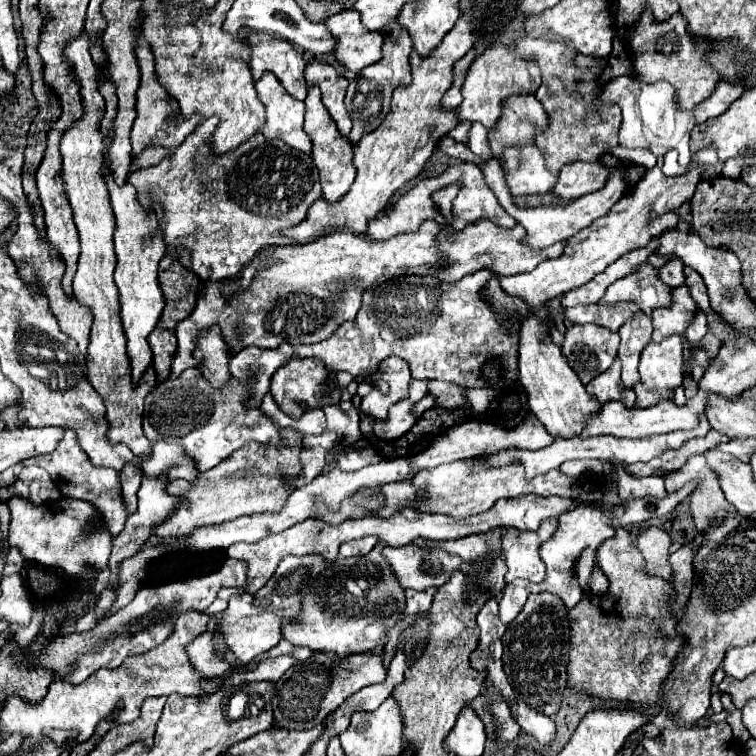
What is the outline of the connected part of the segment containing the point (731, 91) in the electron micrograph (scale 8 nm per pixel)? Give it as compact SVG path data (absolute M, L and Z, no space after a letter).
M722 83L706 101L696 105L696 109L694 109L696 123L702 123L702 121L706 121L710 117L722 115L732 105L732 101L736 101L744 91L746 91L744 83L740 83L740 85L736 85L736 83Z

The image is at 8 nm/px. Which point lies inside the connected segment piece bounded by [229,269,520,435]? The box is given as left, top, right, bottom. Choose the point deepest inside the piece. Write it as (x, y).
(445, 331)

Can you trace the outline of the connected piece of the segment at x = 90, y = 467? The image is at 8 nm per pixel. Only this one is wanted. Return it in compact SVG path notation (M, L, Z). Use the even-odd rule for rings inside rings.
M66 429L66 437L62 439L62 445L58 445L58 449L54 453L42 455L32 459L32 463L44 467L48 471L48 475L52 477L52 481L62 489L64 497L76 497L76 499L88 499L96 509L100 509L104 521L106 521L106 529L112 537L116 537L118 531L122 531L122 525L128 517L124 503L122 503L122 495L120 495L120 479L118 479L118 471L110 469L110 467L100 467L94 465L88 455L82 451L82 447L78 445L76 439L76 431L74 429Z

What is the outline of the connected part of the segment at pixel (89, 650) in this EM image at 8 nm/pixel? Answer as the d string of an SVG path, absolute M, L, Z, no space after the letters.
M226 559L222 569L206 573L202 577L192 577L192 579L182 579L182 581L170 581L166 585L156 585L156 587L144 587L136 593L136 597L122 609L118 609L114 615L102 619L94 631L86 633L72 633L66 637L58 637L50 643L44 645L40 651L38 659L30 659L42 667L52 669L56 675L68 673L70 665L76 667L68 675L70 683L82 683L86 677L90 677L94 671L106 667L114 669L122 665L126 657L146 653L166 641L174 629L174 617L178 613L184 613L186 609L198 609L204 611L214 599L220 587L246 587L246 563L236 561L236 559Z

